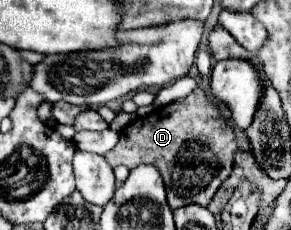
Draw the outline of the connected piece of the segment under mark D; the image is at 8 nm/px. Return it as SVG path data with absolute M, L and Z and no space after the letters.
M192 92L176 100L172 108L158 108L122 128L118 144L104 158L110 166L156 166L164 178L168 204L176 210L186 204L208 206L220 184L230 176L236 150L234 130L218 116L218 108L208 102L204 92Z

